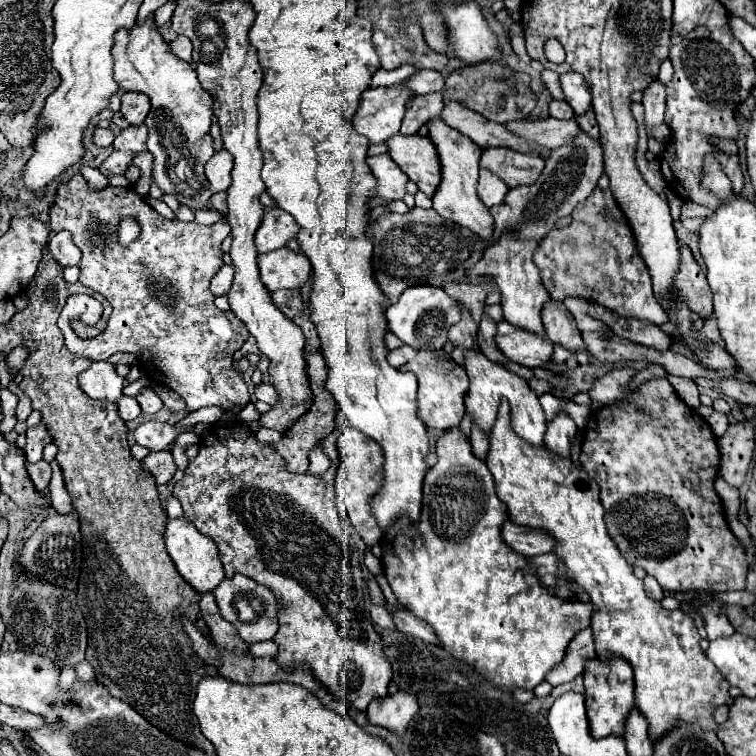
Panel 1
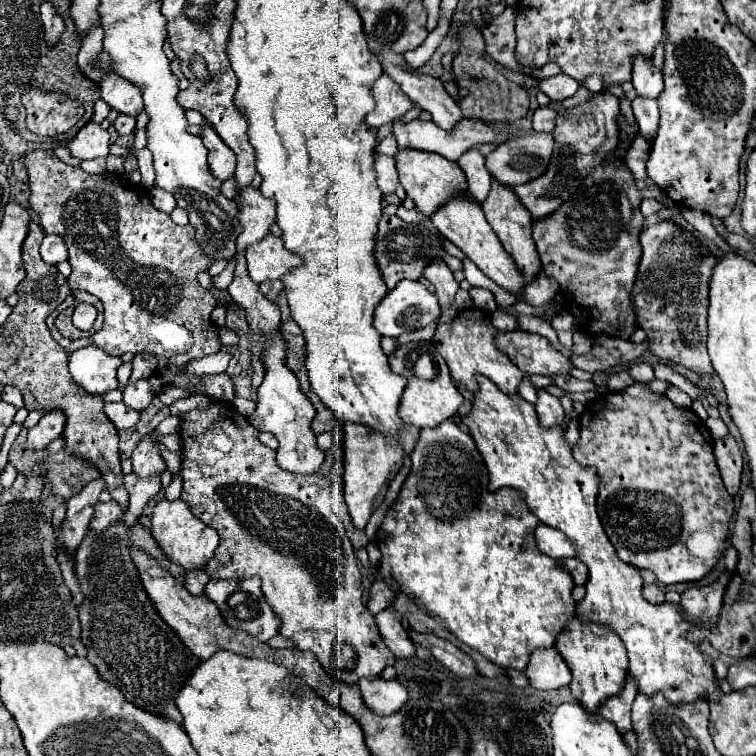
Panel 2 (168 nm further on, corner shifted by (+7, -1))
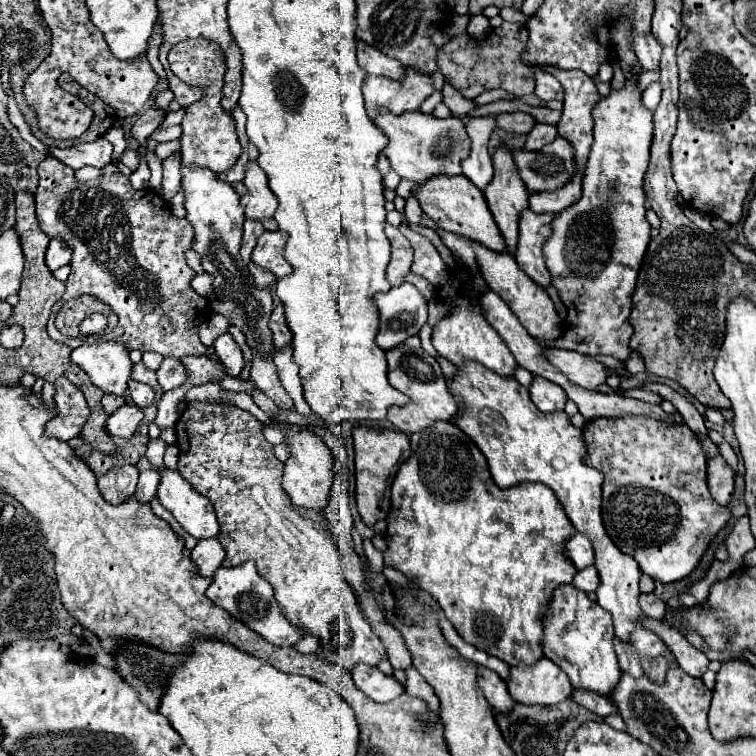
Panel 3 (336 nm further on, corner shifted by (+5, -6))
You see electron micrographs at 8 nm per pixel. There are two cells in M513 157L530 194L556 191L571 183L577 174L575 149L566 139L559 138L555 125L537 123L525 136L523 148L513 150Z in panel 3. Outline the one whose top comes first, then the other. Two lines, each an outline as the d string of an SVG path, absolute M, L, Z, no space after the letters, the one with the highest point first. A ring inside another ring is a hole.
M537 123L530 133L525 136L523 148L529 151L540 151L543 146L548 145L559 138L557 126Z
M563 138L537 152L517 148L513 157L530 194L556 191L571 183L577 174L575 149Z

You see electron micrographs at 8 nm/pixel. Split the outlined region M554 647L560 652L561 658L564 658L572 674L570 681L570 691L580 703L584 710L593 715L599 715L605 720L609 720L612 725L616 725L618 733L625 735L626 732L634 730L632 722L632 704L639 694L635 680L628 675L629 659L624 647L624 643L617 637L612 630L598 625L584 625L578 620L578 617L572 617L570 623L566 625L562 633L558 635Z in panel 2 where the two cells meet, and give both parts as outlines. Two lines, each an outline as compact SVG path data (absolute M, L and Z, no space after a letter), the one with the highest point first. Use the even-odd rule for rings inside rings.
M575 616L558 635L554 647L560 652L572 674L569 685L572 695L590 714L599 715L601 703L624 689L629 659L624 643L612 630L604 626L581 624Z
M627 675L624 689L618 695L601 703L599 716L609 720L612 725L616 725L618 733L625 735L626 732L634 730L632 722L632 704L639 694L635 680Z

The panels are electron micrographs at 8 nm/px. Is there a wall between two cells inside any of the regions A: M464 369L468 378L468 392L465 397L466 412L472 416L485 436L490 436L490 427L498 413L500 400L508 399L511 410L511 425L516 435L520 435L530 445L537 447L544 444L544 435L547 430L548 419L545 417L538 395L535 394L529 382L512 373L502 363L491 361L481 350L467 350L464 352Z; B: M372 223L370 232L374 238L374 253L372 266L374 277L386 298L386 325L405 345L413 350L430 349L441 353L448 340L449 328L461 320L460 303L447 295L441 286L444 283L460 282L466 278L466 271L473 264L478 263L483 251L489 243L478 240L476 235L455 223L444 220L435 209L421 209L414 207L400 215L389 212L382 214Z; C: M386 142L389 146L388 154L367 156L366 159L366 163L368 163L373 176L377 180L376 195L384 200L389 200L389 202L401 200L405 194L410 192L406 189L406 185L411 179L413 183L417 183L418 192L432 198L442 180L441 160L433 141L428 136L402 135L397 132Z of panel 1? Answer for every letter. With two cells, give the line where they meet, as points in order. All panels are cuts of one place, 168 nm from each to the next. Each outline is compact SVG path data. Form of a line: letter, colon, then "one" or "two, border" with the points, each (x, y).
A: one
B: two, border (440, 286), (424, 283), (414, 284), (409, 286), (395, 301), (387, 303)
C: two, border (389, 154), (390, 158), (409, 180)

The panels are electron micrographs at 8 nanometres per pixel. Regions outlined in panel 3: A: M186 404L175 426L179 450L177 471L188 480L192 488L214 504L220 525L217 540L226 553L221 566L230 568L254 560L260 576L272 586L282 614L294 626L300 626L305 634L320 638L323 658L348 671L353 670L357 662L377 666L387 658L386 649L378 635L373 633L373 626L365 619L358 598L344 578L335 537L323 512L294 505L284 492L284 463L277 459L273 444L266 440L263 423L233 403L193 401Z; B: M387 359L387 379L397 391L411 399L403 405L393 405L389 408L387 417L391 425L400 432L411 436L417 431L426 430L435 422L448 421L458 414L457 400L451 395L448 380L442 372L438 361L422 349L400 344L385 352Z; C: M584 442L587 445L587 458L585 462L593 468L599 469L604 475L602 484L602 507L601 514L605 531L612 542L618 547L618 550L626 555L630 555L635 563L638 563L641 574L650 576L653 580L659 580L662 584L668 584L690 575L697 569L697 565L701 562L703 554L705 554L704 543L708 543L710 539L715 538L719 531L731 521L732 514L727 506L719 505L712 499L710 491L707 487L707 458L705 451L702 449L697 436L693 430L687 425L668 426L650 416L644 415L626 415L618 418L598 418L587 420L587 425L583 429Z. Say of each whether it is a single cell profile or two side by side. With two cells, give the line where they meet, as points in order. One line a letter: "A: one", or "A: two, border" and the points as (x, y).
A: one
B: one
C: one

